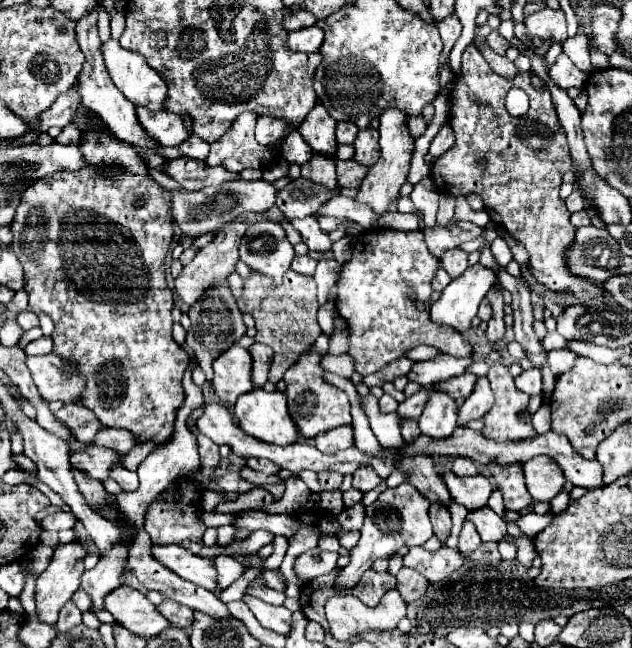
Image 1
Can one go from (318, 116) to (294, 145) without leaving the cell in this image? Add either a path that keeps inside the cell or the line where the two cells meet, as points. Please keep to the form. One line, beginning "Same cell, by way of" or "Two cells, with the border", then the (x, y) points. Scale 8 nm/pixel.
Two cells, with the border (298, 130), (299, 134), (302, 134), (302, 137), (304, 137), (304, 139), (306, 140), (306, 143), (310, 145), (311, 150), (313, 150), (313, 152)

